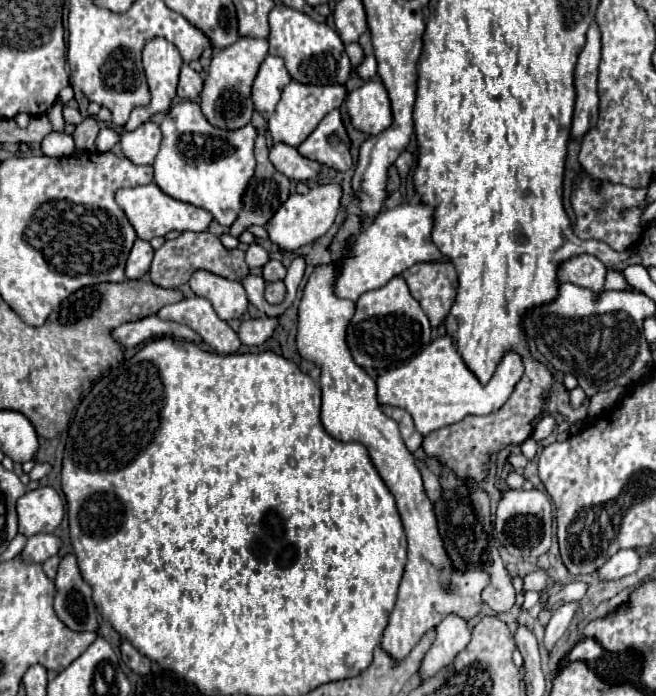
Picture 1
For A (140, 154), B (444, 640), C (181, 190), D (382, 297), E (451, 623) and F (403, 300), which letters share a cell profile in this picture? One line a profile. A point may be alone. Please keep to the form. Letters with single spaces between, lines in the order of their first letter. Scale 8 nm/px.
A
B E
C
D F

